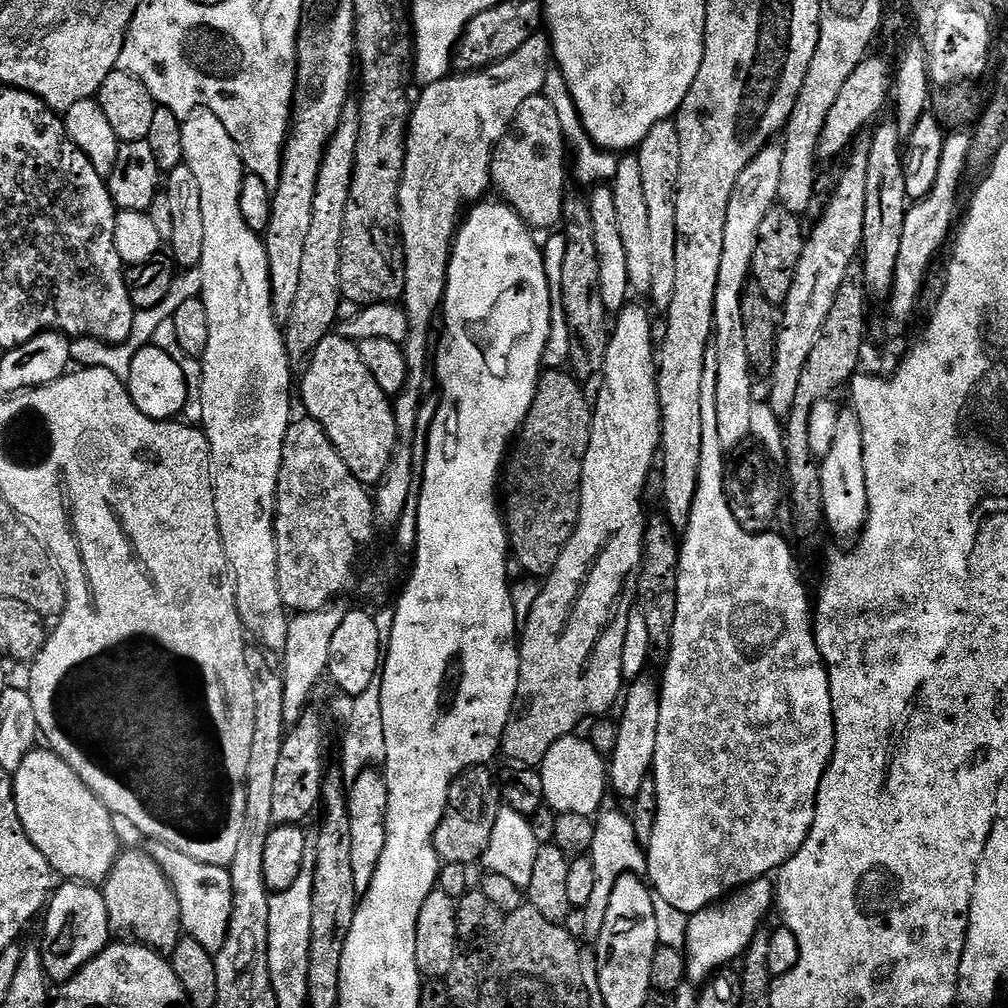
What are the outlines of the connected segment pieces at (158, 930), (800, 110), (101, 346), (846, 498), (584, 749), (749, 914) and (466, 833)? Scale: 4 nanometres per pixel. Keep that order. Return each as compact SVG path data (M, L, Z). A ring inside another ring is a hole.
M146 850L121 851L110 870L108 879L102 885L102 891L106 902L108 926L113 933L121 932L124 935L121 937L131 938L161 954L171 954L176 949L178 942L182 939L178 894L174 894L172 884L166 878L162 866L158 866L158 862L154 862L154 858Z
M806 76L802 82L802 90L798 94L798 102L788 119L788 127L782 133L782 182L778 182L779 207L797 214L804 211L812 204L812 199L818 196L816 182L818 173L818 138L822 134L822 126L826 126L826 114L834 106L838 94L845 84L844 76Z
M190 268L181 271L174 278L174 286L170 286L170 294L166 294L166 298L162 298L162 302L158 302L158 306L150 306L137 311L134 318L134 326L130 330L130 336L126 338L126 342L121 344L104 344L101 340L95 340L89 336L82 336L72 340L72 364L80 368L101 368L102 370L110 370L110 374L114 374L119 380L127 381L130 374L130 366L134 362L134 354L138 354L138 350L142 350L147 344L152 343L154 332L167 319L172 318L173 314L178 310L178 306L186 303L186 298L194 298L200 296L202 290L202 274L199 268Z
M841 411L838 418L834 442L830 445L830 454L820 460L820 485L824 503L824 522L827 531L832 531L840 540L851 541L859 537L868 523L868 487L864 462L864 439L862 426L856 413Z
M580 734L564 736L546 750L546 758L538 765L542 778L545 805L559 814L582 814L595 817L605 807L604 795L609 795L608 765L605 757L587 738Z
M771 879L752 880L743 888L733 891L723 900L709 904L701 912L693 912L688 917L688 933L683 951L688 961L687 979L703 985L721 971L731 960L739 961L750 946L756 933L761 931L764 915L774 908L774 884Z
M488 766L467 768L450 786L444 817L432 836L436 853L444 864L472 866L475 860L476 863L483 861L486 846L490 846L490 834L494 834L494 822L502 807L498 780L490 769Z

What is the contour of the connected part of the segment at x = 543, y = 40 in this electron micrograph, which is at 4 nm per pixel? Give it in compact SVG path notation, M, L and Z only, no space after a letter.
M533 34L525 44L518 46L518 50L514 50L514 54L510 54L510 58L502 58L479 72L449 74L438 82L423 85L424 93L417 100L415 97L408 118L404 173L400 179L400 237L404 243L402 307L408 319L408 337L402 347L408 381L394 397L392 409L400 445L386 474L374 488L377 517L391 526L399 525L400 515L414 496L411 443L416 439L424 374L430 370L428 331L444 303L452 241L456 239L462 213L477 203L485 195L484 191L489 191L492 154L497 144L508 132L518 110L522 110L522 102L543 93L546 74L553 60L549 37Z

